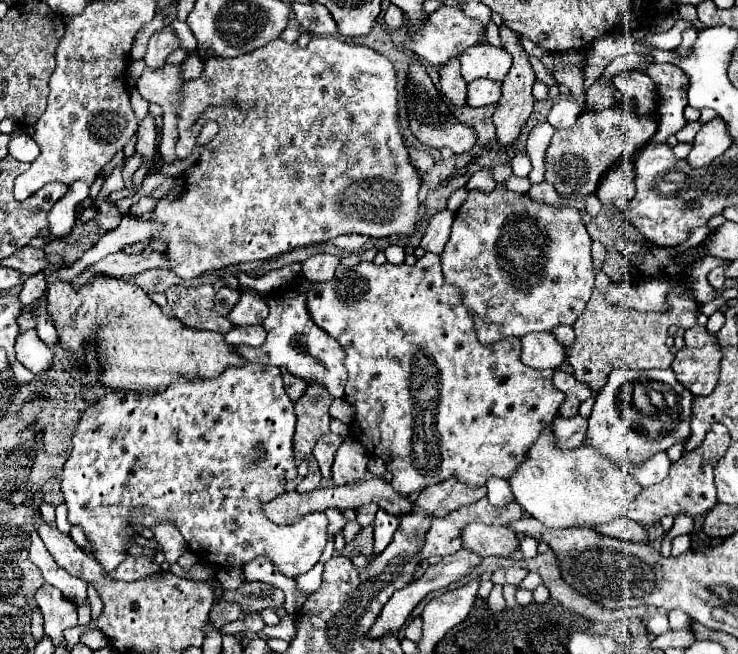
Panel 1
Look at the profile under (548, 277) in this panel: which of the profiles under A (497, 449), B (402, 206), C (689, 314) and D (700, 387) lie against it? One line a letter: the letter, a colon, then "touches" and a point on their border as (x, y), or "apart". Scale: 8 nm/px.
A: touches (468, 310)
B: apart
C: touches (585, 306)
D: apart

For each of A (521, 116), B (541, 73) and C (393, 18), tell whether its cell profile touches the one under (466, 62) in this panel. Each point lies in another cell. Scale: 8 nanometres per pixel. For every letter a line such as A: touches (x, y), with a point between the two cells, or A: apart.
A: touches (511, 62)
B: apart
C: apart

